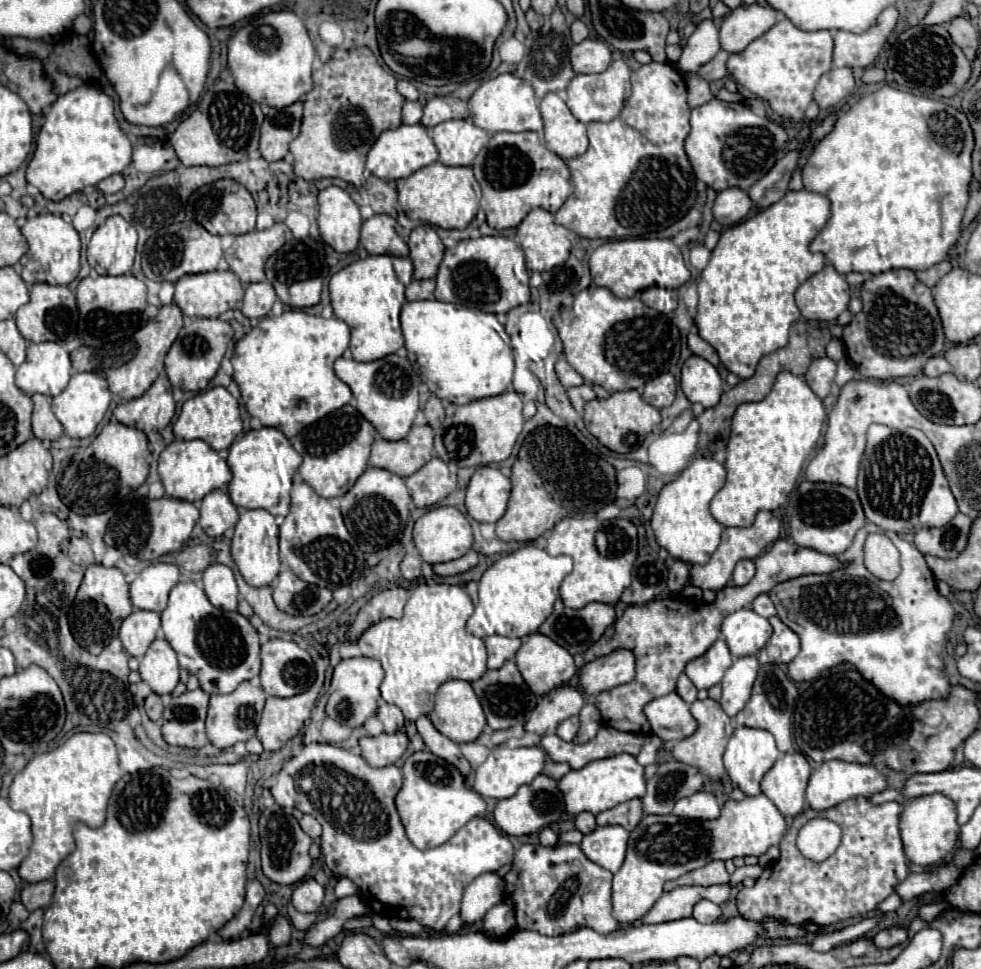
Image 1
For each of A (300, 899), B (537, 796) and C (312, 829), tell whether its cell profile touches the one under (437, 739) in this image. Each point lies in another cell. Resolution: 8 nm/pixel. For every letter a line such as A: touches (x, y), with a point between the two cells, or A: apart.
A: apart
B: apart
C: apart

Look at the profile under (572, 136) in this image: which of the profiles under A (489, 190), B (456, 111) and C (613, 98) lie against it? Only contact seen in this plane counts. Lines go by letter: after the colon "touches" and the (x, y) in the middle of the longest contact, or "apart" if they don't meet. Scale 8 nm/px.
A: touches (554, 152)
B: apart
C: touches (574, 115)

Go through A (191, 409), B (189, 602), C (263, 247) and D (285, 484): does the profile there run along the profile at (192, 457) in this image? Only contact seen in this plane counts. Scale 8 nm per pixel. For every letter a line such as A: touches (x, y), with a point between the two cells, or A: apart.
A: touches (208, 444)
B: apart
C: apart
D: touches (229, 468)

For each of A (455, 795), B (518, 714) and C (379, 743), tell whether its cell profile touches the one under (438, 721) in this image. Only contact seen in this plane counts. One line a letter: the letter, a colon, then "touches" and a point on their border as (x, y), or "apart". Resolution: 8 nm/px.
A: apart
B: touches (480, 702)
C: apart

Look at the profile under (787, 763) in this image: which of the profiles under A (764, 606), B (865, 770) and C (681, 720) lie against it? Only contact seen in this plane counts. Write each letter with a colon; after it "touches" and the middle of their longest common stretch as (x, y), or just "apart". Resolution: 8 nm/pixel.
A: apart
B: touches (807, 785)
C: apart

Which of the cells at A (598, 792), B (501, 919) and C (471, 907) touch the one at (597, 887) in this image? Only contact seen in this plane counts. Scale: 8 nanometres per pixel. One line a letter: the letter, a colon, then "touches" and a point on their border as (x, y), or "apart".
A: apart
B: touches (513, 910)
C: touches (504, 887)

